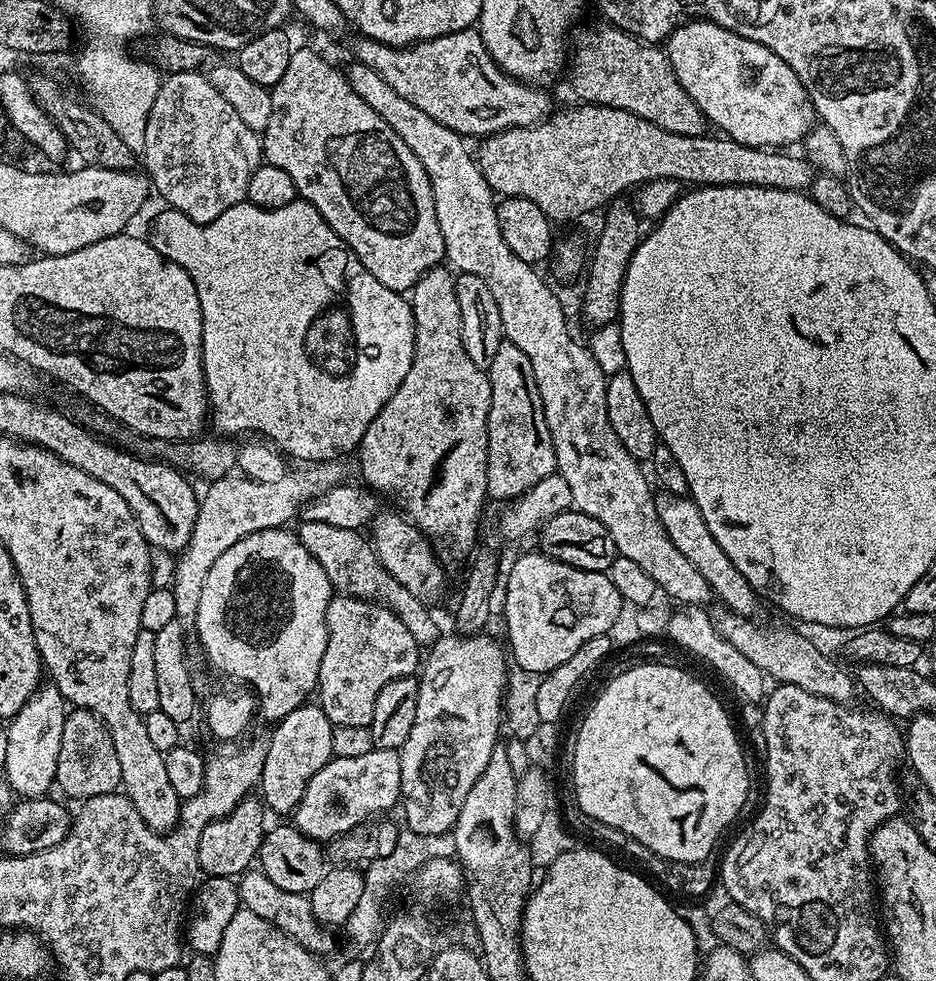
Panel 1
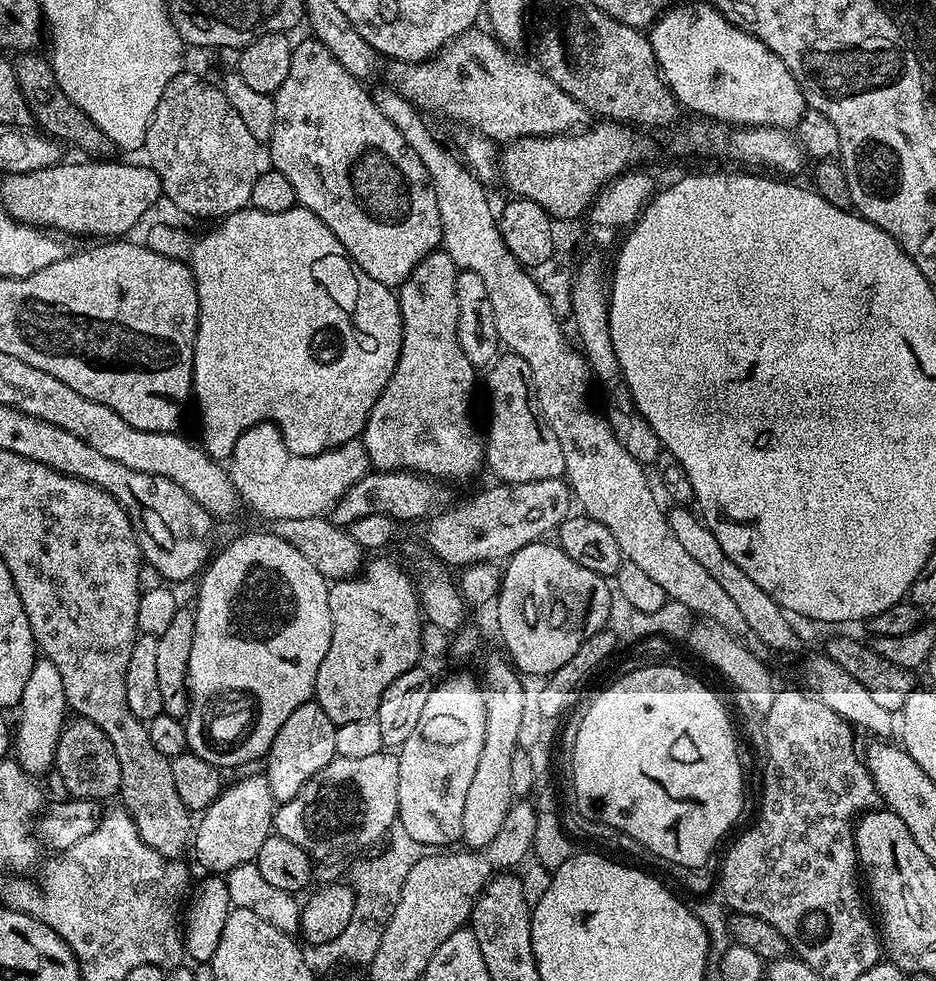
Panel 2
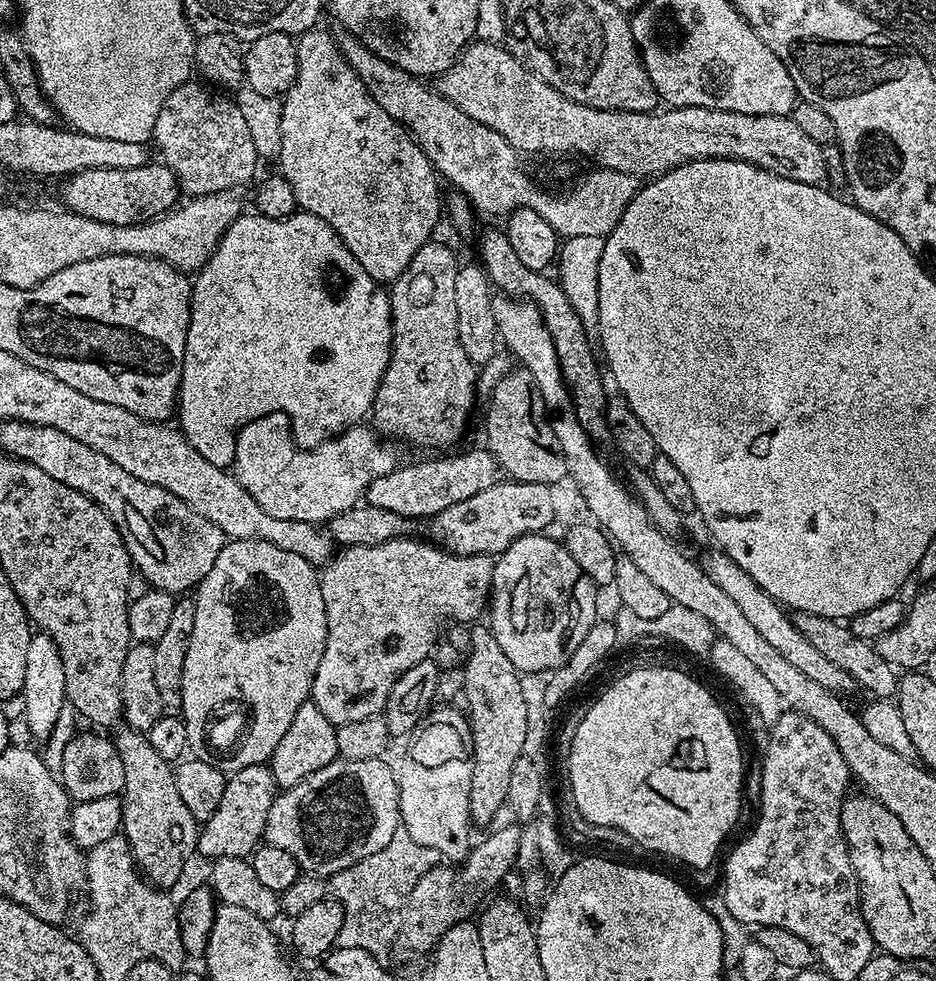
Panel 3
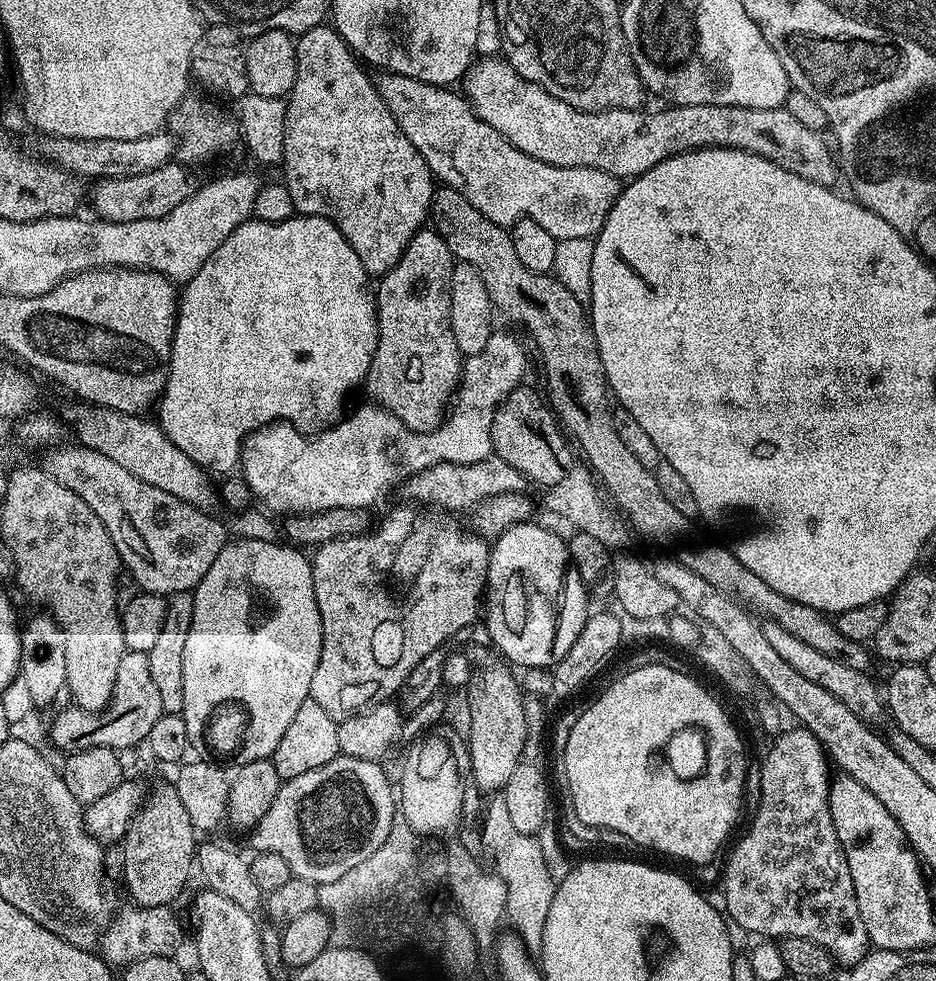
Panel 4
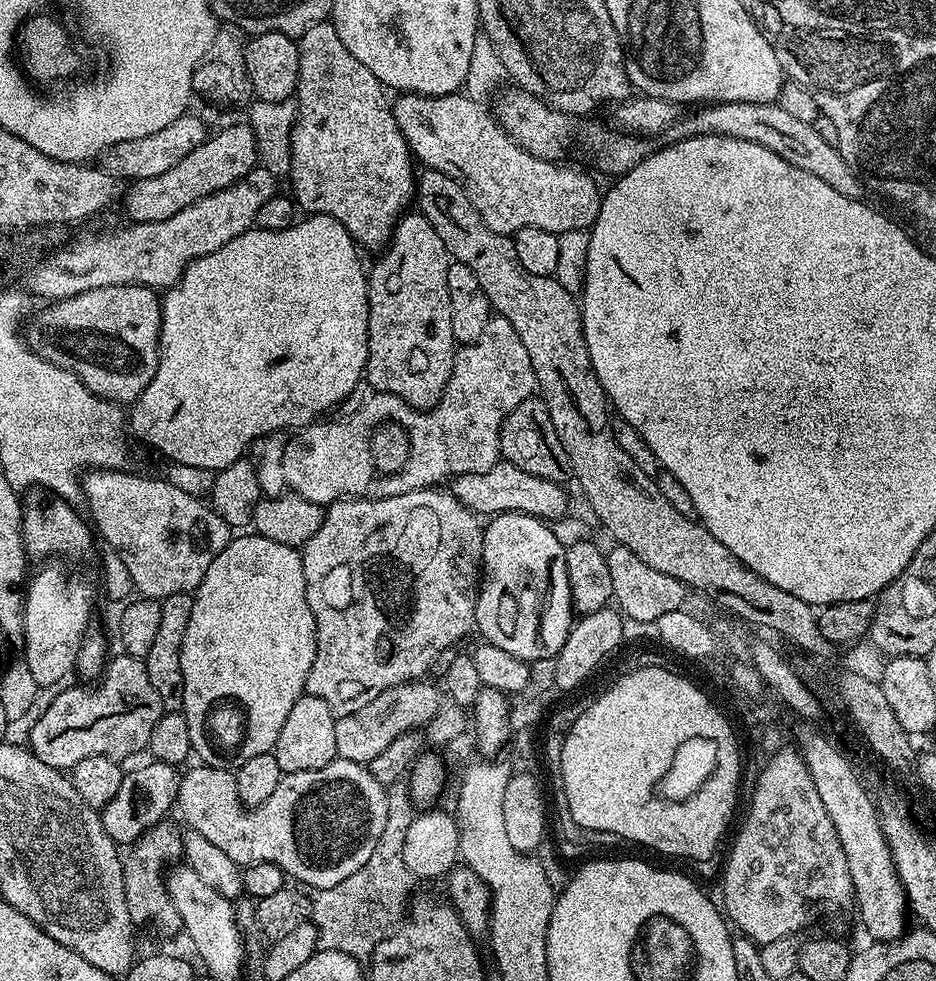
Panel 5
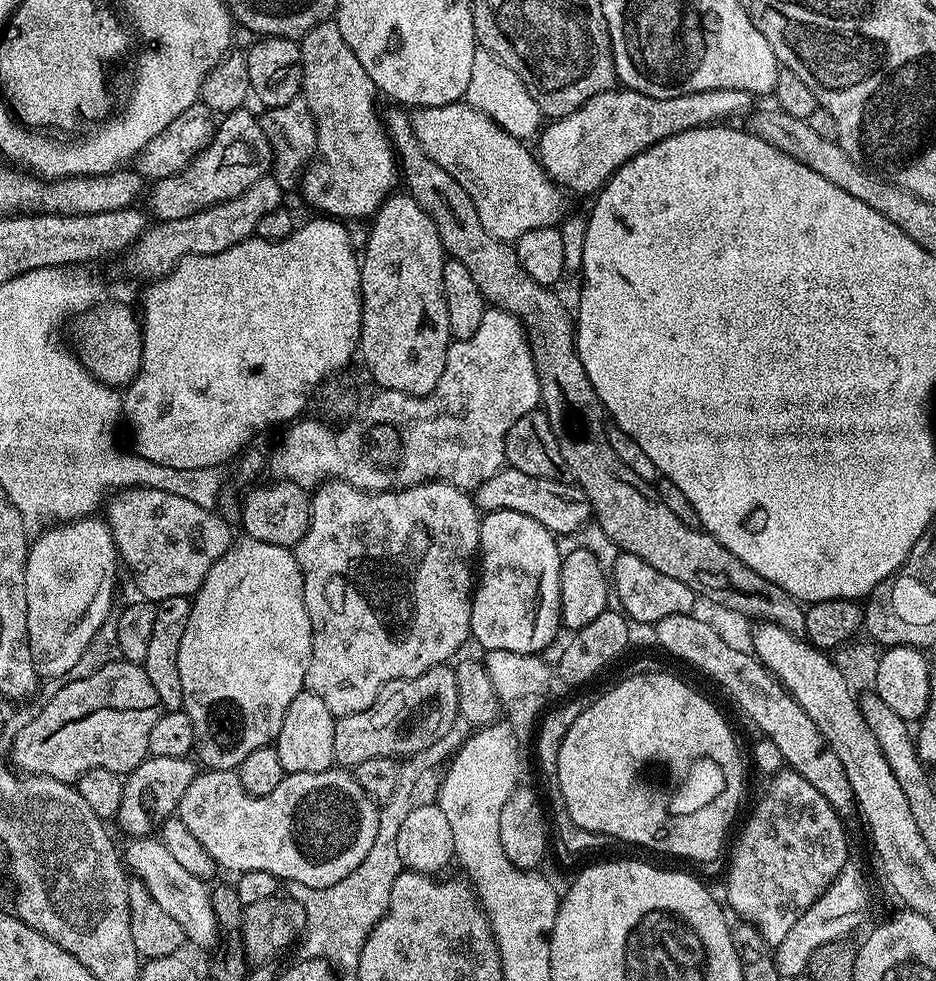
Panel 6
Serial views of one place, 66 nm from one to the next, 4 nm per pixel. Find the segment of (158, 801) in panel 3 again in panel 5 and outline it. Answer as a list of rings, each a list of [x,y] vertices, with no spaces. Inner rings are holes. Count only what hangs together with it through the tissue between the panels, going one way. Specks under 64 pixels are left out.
[[[161,822],[155,824],[150,830],[146,830],[140,836],[140,839],[135,844],[131,845],[129,854],[127,853],[124,860],[124,889],[126,890],[126,910],[130,910],[130,918],[133,925],[153,924],[156,928],[161,928],[164,932],[172,932],[181,927],[180,915],[174,910],[172,899],[168,893],[168,885],[166,883],[166,871],[164,867],[167,864],[175,865],[184,854],[184,837],[181,829],[176,829],[169,822]]]

